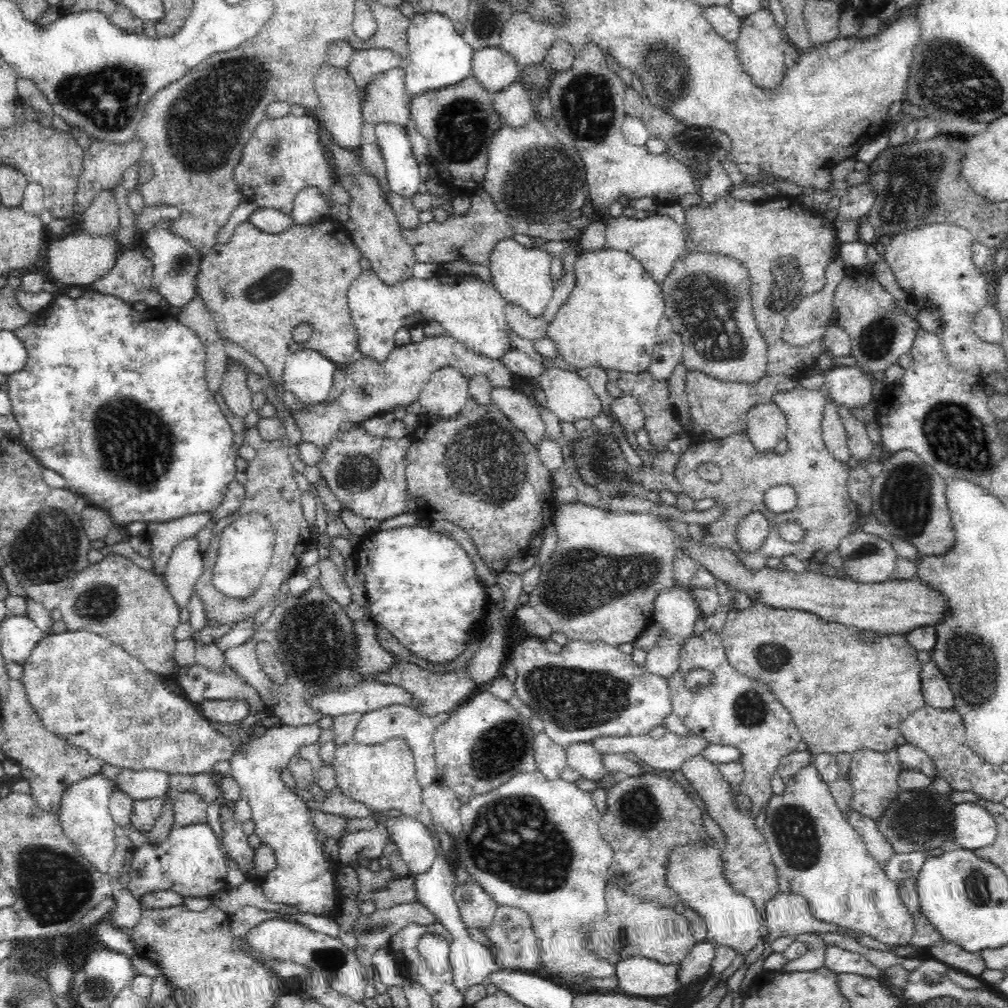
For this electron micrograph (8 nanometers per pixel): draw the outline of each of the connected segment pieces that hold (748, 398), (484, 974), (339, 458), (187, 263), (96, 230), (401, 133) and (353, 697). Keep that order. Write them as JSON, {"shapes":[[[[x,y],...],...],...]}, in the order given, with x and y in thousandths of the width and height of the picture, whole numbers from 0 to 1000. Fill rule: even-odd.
{"shapes":[[[[685,367],[681,373],[681,395],[685,403],[685,413],[690,417],[692,423],[696,423],[698,433],[706,437],[718,437],[722,433],[736,433],[742,429],[742,409],[748,403],[756,403],[766,399],[766,393],[772,389],[782,389],[794,383],[792,375],[782,373],[762,373],[748,381],[738,379],[716,379],[708,373],[700,373],[696,369]]],[[[435,835],[435,851],[431,853],[431,859],[421,865],[419,869],[409,869],[409,877],[413,883],[413,897],[419,897],[433,913],[433,917],[438,917],[442,921],[442,927],[446,927],[446,954],[448,954],[448,962],[450,962],[450,978],[454,978],[454,984],[458,988],[462,988],[462,984],[470,978],[482,976],[486,966],[492,960],[488,942],[478,938],[474,933],[468,931],[466,927],[466,919],[460,915],[458,905],[450,893],[450,881],[452,881],[452,865],[446,859],[446,855],[438,849],[438,841]]],[[[357,421],[347,429],[335,429],[329,440],[325,440],[327,444],[323,446],[323,452],[317,460],[319,476],[345,508],[351,508],[363,516],[381,518],[403,510],[403,492],[407,490],[399,452],[409,438],[413,437],[407,433],[395,438],[389,435],[369,435],[363,431],[363,427],[359,427]]],[[[159,222],[155,226],[151,226],[149,236],[147,236],[147,244],[153,250],[153,278],[151,278],[151,288],[153,292],[161,292],[161,296],[167,300],[167,304],[175,304],[175,306],[183,306],[188,302],[188,298],[192,296],[194,290],[194,274],[198,270],[198,260],[200,260],[200,252],[181,234],[169,234],[167,230],[163,230],[159,226]]],[[[111,188],[99,190],[83,210],[83,228],[91,234],[107,234],[113,228],[117,230],[117,206],[119,204]]],[[[395,123],[371,125],[373,145],[385,167],[385,185],[395,194],[407,198],[411,192],[421,188],[417,177],[417,163],[411,155],[411,145],[405,137],[405,129]]],[[[361,677],[349,683],[337,683],[333,687],[321,687],[310,692],[310,702],[317,704],[321,710],[339,710],[339,708],[365,708],[379,704],[391,698],[409,698],[409,690],[395,681]]]]}

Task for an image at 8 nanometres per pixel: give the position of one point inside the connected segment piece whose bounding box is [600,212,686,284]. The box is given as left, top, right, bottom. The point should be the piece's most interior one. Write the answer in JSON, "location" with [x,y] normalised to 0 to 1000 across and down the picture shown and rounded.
{"location":[652,239]}

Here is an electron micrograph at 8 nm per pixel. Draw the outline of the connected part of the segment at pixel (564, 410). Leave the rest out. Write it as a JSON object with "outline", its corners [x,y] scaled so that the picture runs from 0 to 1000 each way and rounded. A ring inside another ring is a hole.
{"outline":[[[544,365],[530,379],[544,399],[544,409],[560,421],[571,423],[575,417],[587,419],[597,409],[597,399],[573,369]]]}

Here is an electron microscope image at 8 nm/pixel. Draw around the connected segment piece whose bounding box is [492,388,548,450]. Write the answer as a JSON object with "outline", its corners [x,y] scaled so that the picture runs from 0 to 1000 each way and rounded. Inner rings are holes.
{"outline":[[[490,385],[488,401],[492,401],[492,405],[510,421],[510,425],[522,431],[522,435],[532,446],[536,440],[542,438],[544,425],[542,425],[538,407],[526,395],[504,385]]]}

